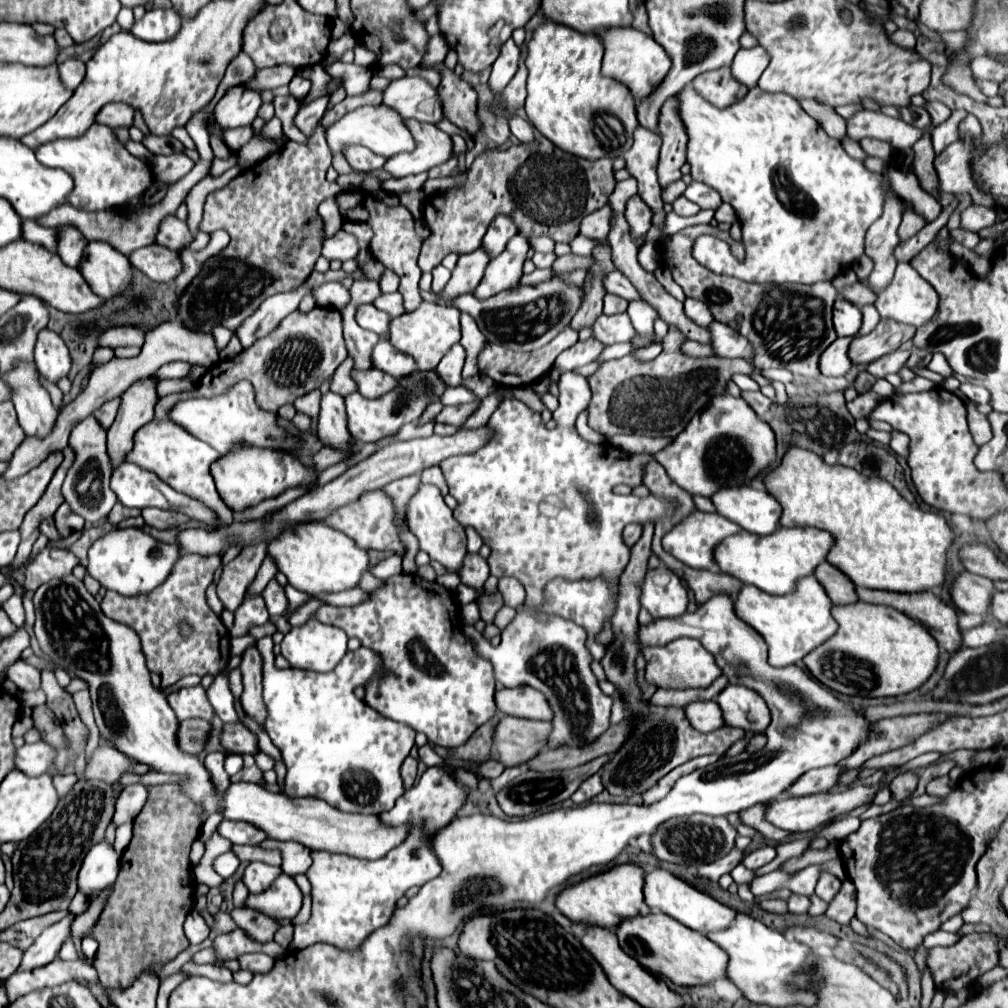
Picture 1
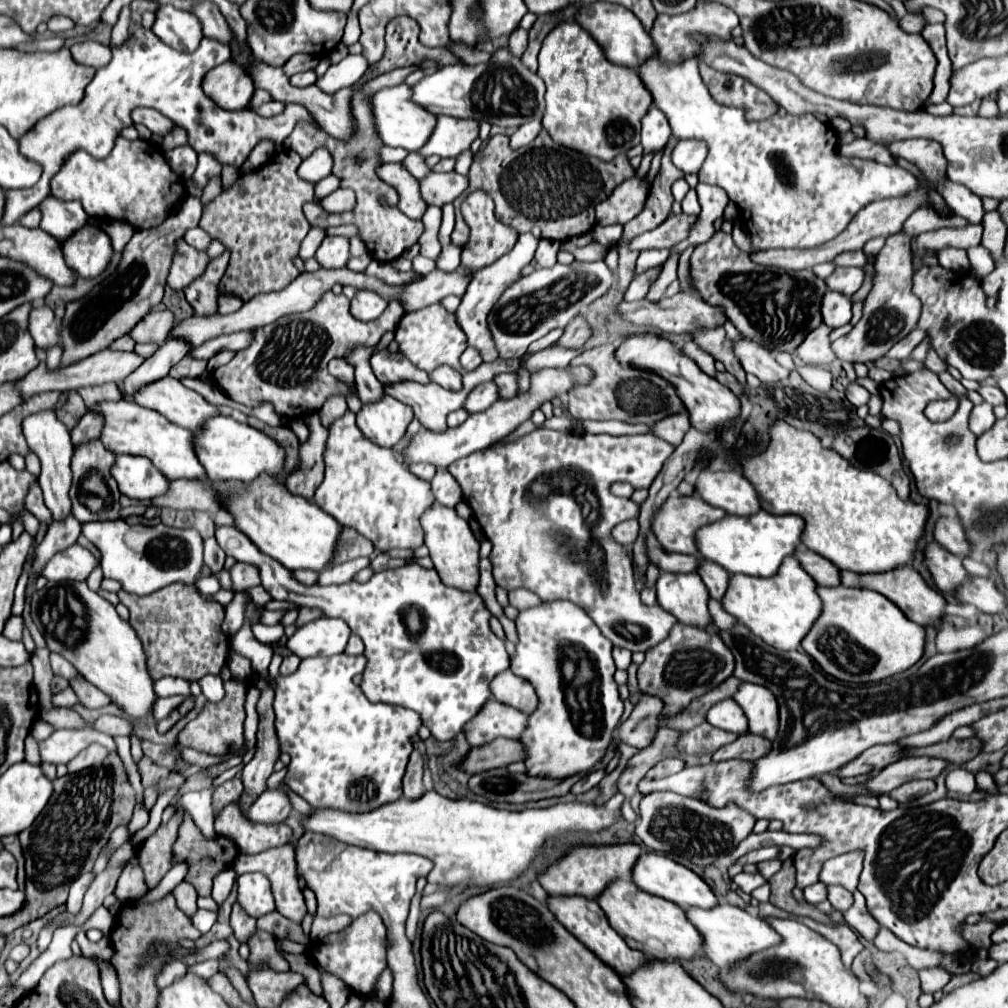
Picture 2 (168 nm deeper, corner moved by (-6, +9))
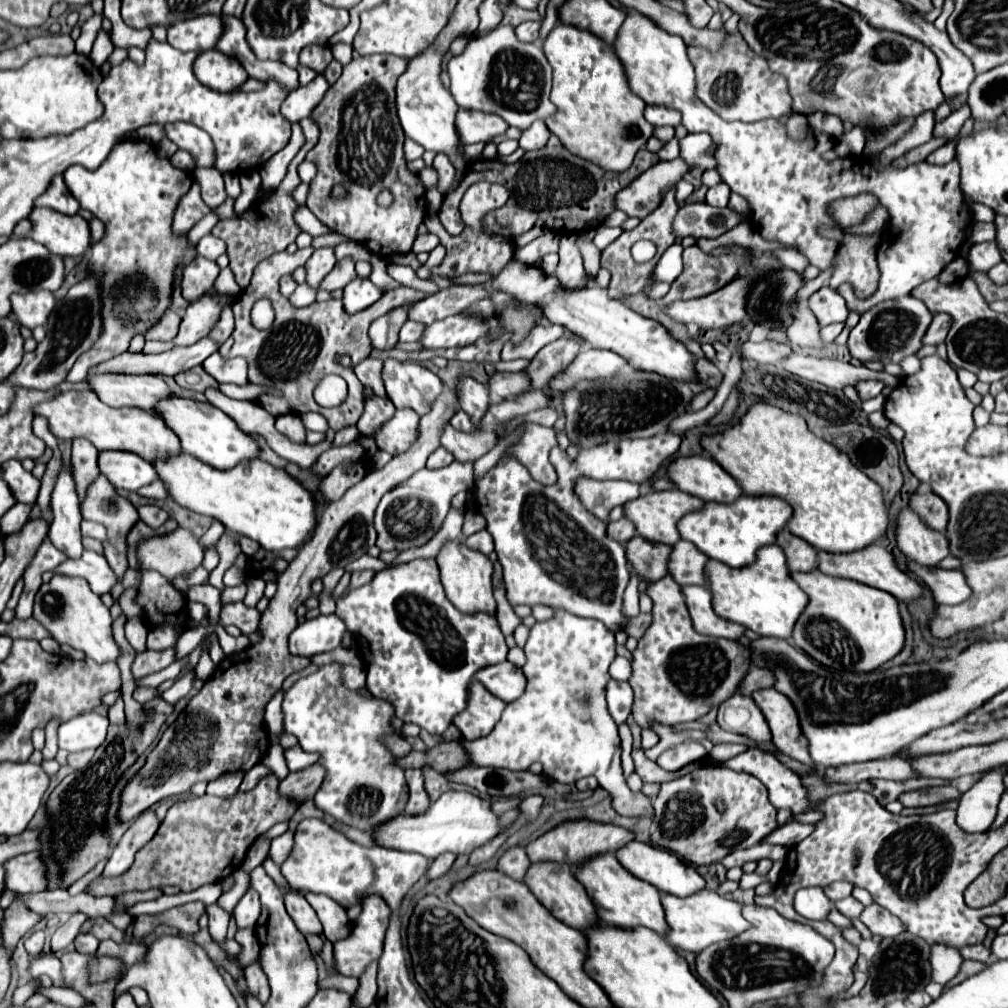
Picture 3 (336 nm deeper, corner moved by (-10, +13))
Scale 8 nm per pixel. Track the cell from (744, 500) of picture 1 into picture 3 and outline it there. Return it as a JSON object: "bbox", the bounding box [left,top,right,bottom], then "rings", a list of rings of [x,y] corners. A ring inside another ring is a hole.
{"bbox":[668,455,744,503],"rings":[[[692,455],[678,459],[668,467],[668,475],[678,489],[696,495],[702,501],[734,503],[744,495],[738,481],[728,475],[712,457]]]}

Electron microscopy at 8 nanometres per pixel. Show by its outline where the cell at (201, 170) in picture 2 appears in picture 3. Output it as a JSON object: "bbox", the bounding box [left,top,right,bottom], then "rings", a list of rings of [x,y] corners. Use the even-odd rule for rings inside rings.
{"bbox":[194,167,226,207],"rings":[[[198,167],[194,171],[194,179],[200,185],[202,199],[208,207],[218,207],[224,203],[226,191],[224,191],[222,173],[218,173],[214,167]]]}

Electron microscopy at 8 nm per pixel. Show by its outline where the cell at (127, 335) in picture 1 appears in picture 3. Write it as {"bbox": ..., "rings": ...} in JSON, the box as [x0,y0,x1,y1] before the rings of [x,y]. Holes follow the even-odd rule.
{"bbox":[146,309,180,341],"rings":[[[172,309],[166,311],[166,315],[162,315],[162,321],[158,321],[154,327],[150,327],[146,331],[146,339],[152,341],[172,341],[178,333],[178,325],[180,325],[180,315],[174,313]]]}

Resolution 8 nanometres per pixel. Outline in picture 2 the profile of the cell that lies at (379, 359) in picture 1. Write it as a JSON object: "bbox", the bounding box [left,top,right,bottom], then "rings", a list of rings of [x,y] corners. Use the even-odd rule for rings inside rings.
{"bbox":[370,349,428,385],"rings":[[[384,349],[376,355],[372,355],[370,365],[382,385],[394,385],[400,381],[428,383],[428,375],[424,371],[418,371],[418,367],[414,367],[402,353],[392,355],[392,353],[388,353],[388,349]]]}

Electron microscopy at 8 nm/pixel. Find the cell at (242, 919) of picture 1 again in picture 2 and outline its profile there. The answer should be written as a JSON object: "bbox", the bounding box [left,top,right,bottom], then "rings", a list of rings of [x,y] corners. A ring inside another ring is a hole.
{"bbox":[248,931,290,971],"rings":[[[256,931],[256,935],[250,939],[248,947],[250,947],[250,957],[248,957],[250,967],[268,965],[272,971],[290,971],[288,961],[278,955],[276,941],[270,933]]]}

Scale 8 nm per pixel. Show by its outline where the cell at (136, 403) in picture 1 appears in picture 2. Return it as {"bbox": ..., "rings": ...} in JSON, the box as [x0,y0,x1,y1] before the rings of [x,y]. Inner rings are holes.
{"bbox":[124,337,190,393],"rings":[[[174,337],[166,343],[160,345],[160,349],[148,357],[134,373],[130,373],[126,379],[124,379],[124,389],[126,393],[134,393],[134,389],[146,385],[146,383],[152,383],[152,381],[158,381],[162,379],[164,375],[168,375],[170,367],[174,363],[178,363],[186,353],[190,351],[190,343],[184,343],[182,339]]]}

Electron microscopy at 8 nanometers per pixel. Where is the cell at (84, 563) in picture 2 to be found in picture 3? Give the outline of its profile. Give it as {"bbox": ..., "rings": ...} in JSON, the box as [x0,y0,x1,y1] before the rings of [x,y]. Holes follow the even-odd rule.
{"bbox":[54,551,116,595],"rings":[[[84,551],[82,557],[78,557],[78,559],[66,559],[64,563],[60,563],[54,569],[54,573],[86,579],[90,583],[90,589],[96,595],[108,593],[112,589],[112,585],[116,583],[114,571],[110,569],[106,557],[98,555],[96,551]]]}

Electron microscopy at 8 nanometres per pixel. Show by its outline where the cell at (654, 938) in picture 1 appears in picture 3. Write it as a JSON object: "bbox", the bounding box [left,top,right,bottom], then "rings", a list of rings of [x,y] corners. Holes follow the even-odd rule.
{"bbox":[576,853,670,937],"rings":[[[614,853],[598,855],[596,859],[590,859],[590,863],[578,867],[576,871],[578,881],[586,887],[586,893],[590,895],[592,903],[596,905],[598,917],[608,927],[620,927],[620,929],[636,929],[636,927],[648,927],[656,931],[658,935],[666,937],[670,927],[664,919],[664,907],[662,907],[662,893],[654,889],[650,883],[640,881],[632,873],[628,873],[616,859]]]}

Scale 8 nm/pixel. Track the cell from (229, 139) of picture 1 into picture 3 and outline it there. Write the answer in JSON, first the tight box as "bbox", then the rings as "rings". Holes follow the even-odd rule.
{"bbox":[282,75,330,125],"rings":[[[316,75],[316,79],[312,83],[308,83],[306,87],[300,87],[296,91],[292,91],[284,101],[282,101],[282,115],[294,125],[300,119],[308,117],[310,111],[322,101],[324,93],[328,91],[330,83],[326,81],[324,75]]]}

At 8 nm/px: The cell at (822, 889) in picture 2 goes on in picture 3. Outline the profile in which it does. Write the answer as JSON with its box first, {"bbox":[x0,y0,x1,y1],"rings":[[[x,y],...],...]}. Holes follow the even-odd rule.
{"bbox":[824,881,854,901],"rings":[[[836,881],[836,883],[830,883],[828,887],[824,887],[824,893],[830,901],[838,901],[838,899],[844,899],[852,893],[854,885],[848,883],[848,881]]]}

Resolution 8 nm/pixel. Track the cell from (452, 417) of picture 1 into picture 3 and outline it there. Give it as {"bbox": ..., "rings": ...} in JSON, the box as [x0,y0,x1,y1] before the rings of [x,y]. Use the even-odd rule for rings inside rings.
{"bbox":[486,373,530,399],"rings":[[[494,373],[486,387],[492,399],[508,399],[512,395],[524,393],[530,387],[530,381],[522,373]]]}

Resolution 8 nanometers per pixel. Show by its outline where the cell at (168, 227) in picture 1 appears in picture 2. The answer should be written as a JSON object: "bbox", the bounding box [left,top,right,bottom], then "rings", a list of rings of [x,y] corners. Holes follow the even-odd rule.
{"bbox":[184,227,212,251],"rings":[[[194,227],[194,229],[186,231],[184,241],[186,241],[188,245],[192,245],[194,249],[198,249],[198,251],[206,251],[212,239],[210,239],[210,235],[206,235],[206,231],[202,231],[200,227]]]}

